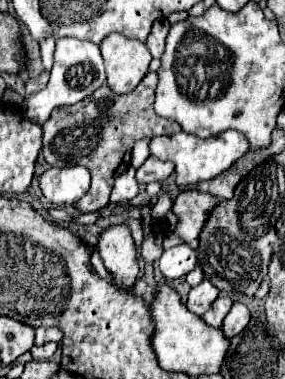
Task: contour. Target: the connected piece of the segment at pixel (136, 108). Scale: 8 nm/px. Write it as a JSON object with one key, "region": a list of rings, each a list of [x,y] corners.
{"region":[[[149,72],[129,94],[117,94],[105,84],[71,108],[55,108],[47,124],[43,124],[43,156],[47,164],[59,168],[81,164],[91,172],[91,188],[75,204],[79,212],[97,212],[109,204],[113,182],[131,166],[131,150],[139,140],[181,130],[175,120],[157,116],[153,110],[157,80],[157,72]]]}

